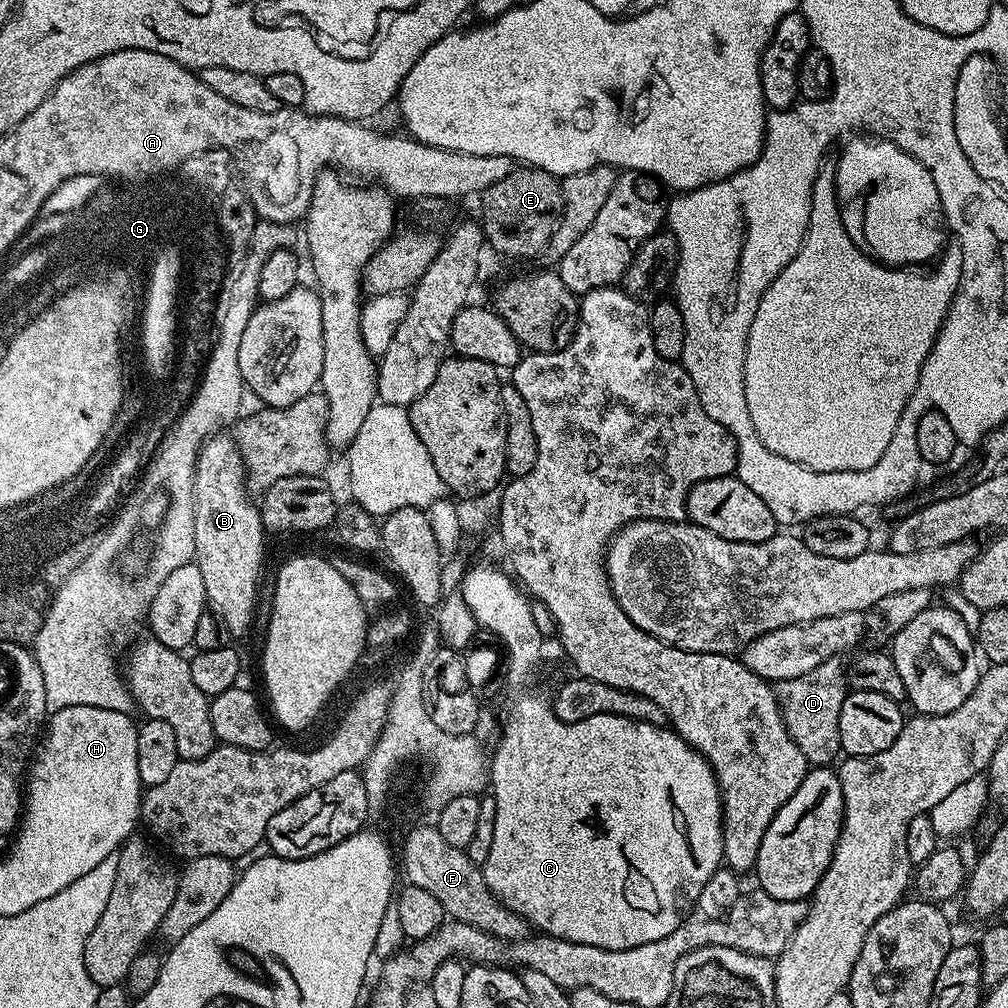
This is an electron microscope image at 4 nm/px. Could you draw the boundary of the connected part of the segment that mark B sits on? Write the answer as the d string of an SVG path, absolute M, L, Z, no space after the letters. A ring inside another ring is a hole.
M216 434L204 441L196 456L196 477L192 480L194 497L195 564L202 570L208 604L226 622L229 637L244 636L253 631L256 591L260 570L266 557L266 529L260 520L260 509L248 497L246 467L241 449L231 435Z

